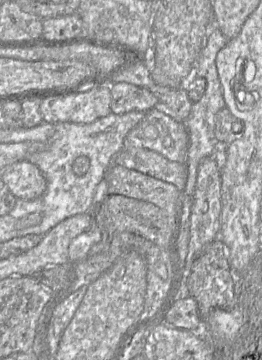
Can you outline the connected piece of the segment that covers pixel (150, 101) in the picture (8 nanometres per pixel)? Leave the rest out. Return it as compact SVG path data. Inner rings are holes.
M126 82L111 84L111 112L114 114L147 112L157 103L158 99L148 88Z

